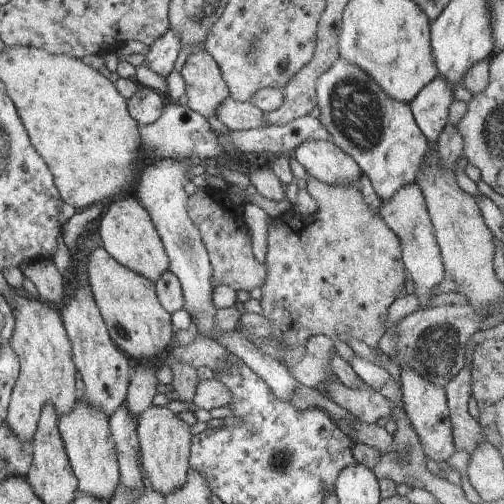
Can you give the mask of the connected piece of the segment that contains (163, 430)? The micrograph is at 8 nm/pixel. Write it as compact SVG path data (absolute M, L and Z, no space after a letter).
M148 406L137 418L137 437L139 451L142 456L142 466L146 471L148 480L152 482L154 491L164 495L182 488L188 478L190 467L190 446L192 434L190 427L178 418L177 413L164 406Z

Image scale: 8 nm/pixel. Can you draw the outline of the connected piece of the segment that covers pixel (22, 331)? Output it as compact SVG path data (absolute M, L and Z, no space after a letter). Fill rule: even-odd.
M15 293L14 302L15 326L10 348L19 358L19 376L11 392L6 424L18 438L32 442L42 406L54 406L60 417L74 408L81 393L76 389L76 365L60 309L39 298L30 300Z

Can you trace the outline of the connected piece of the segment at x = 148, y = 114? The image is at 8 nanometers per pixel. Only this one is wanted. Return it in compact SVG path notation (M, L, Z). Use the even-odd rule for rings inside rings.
M141 86L127 101L130 116L140 127L154 124L162 116L167 103L166 96L150 87Z

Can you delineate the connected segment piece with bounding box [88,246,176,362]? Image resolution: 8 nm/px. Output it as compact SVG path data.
M100 246L88 256L88 279L110 338L133 362L161 358L174 345L172 316L158 300L155 283L126 268Z

